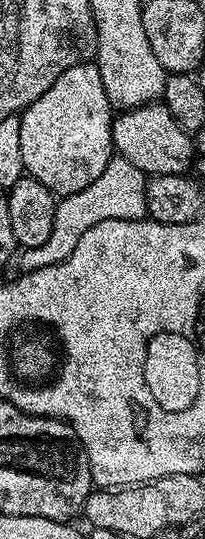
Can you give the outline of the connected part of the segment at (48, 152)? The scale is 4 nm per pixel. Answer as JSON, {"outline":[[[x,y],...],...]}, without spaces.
{"outline":[[[96,62],[76,63],[59,73],[55,85],[51,85],[39,101],[20,112],[20,116],[19,138],[26,176],[47,185],[58,197],[87,189],[114,158],[115,111],[107,97],[107,89],[103,89],[103,77],[99,77]]]}

